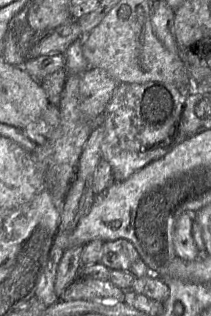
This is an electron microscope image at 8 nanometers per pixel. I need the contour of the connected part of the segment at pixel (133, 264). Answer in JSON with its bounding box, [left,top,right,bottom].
[101,239,149,277]

